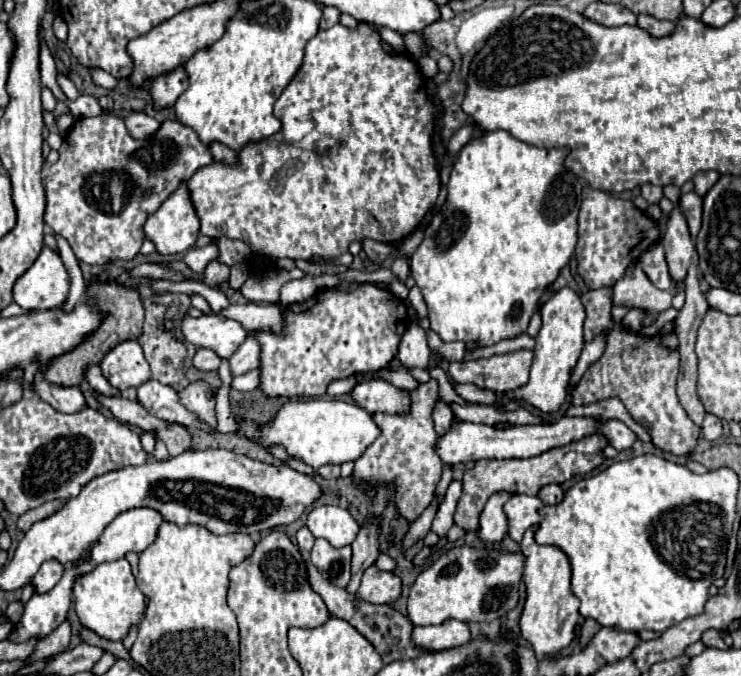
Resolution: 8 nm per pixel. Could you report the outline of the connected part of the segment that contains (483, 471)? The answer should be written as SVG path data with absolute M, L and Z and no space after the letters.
M588 434L576 442L564 444L560 448L546 450L544 454L532 458L508 458L508 460L478 460L472 470L464 472L462 478L462 496L458 500L458 510L454 514L454 522L464 530L478 528L478 516L486 504L486 500L496 492L510 492L510 494L538 494L538 490L546 484L562 484L574 476L588 474L596 466L604 462L602 450L608 446L608 440L602 434Z

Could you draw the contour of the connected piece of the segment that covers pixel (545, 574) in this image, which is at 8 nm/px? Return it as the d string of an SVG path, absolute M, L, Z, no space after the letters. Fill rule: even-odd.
M536 526L524 532L520 542L522 554L526 556L524 564L524 584L526 584L526 602L520 616L520 634L526 638L536 654L536 658L558 656L574 640L574 626L578 624L578 598L570 592L570 562L568 556L556 546L540 546L534 542Z

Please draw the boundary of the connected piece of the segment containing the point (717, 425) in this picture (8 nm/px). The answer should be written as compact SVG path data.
M706 414L706 418L704 418L704 424L702 424L702 434L704 434L704 438L706 440L718 440L720 436L722 436L722 420L718 418L718 416L714 416L714 414Z

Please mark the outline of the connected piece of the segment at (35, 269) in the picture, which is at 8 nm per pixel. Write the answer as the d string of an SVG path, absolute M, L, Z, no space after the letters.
M44 246L36 262L16 280L14 302L26 310L58 308L70 290L70 274L60 252Z

